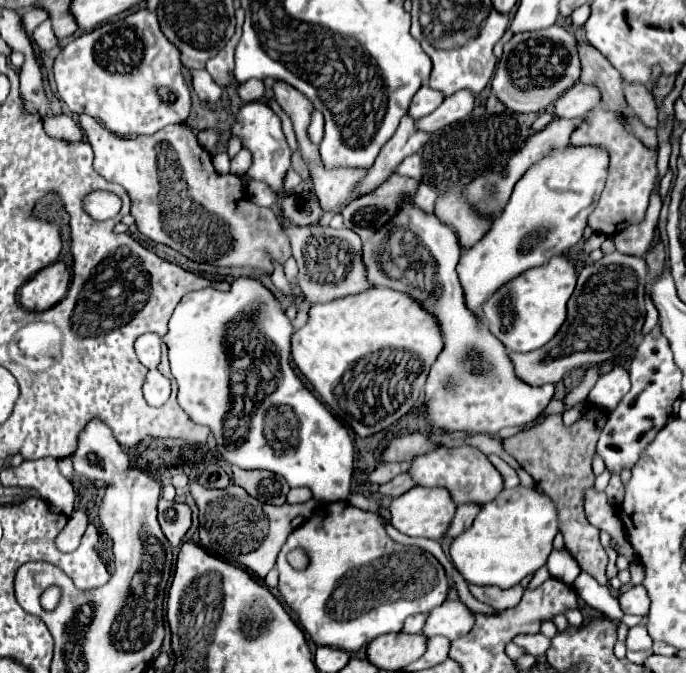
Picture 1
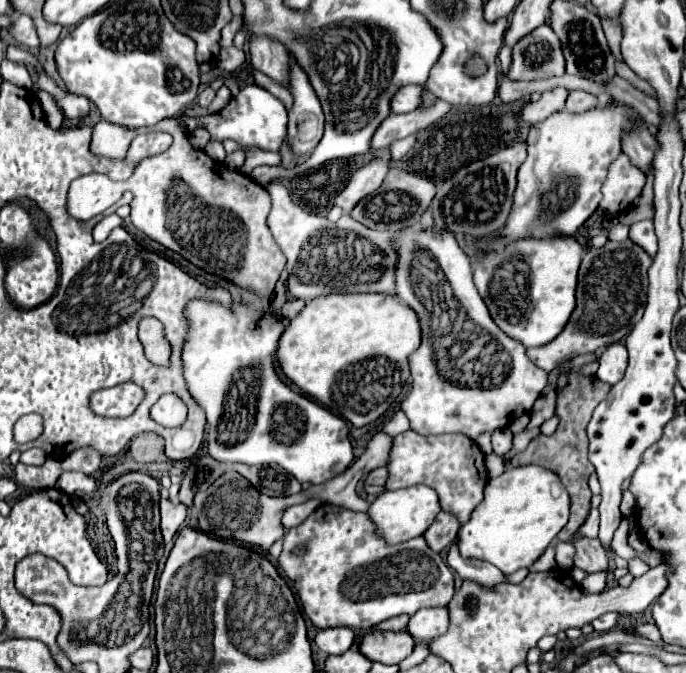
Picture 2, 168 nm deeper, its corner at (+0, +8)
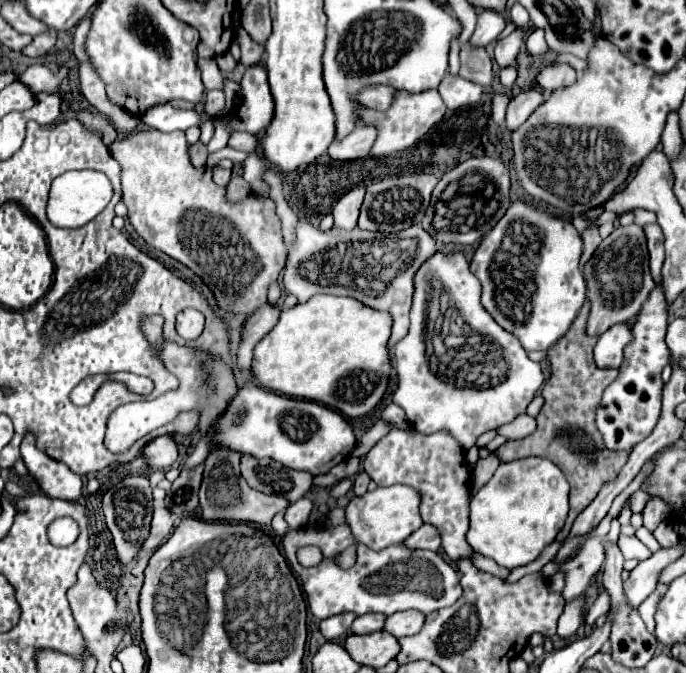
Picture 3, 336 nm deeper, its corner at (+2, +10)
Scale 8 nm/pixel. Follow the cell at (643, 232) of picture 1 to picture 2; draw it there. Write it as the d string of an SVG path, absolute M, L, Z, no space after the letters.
M642 220L630 226L630 240L634 240L638 246L642 246L652 258L658 252L658 242L654 234L654 224L652 220Z

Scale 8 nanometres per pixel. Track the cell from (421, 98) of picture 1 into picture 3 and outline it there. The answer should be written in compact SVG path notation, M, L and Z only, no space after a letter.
M366 86L366 88L356 96L356 100L358 100L362 106L370 108L370 110L384 112L384 110L388 110L388 106L392 106L394 94L396 94L396 88L392 88L392 86Z

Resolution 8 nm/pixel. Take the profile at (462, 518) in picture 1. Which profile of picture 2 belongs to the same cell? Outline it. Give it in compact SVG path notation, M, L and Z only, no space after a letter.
M440 512L432 522L432 526L424 532L424 540L434 552L442 552L452 544L456 532L458 532L458 520L454 520L454 516L450 516L448 512Z

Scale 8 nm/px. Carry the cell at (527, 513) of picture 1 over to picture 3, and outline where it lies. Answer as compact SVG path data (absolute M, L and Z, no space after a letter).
M522 458L500 464L492 480L484 484L470 502L470 530L466 534L474 552L514 570L530 564L554 542L568 514L570 486L560 468L548 458Z

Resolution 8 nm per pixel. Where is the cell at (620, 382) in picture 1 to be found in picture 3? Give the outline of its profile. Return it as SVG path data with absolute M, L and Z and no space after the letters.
M616 324L602 334L594 348L594 360L598 368L618 368L622 362L622 350L632 340L628 324Z

